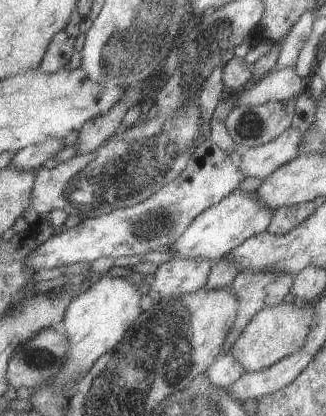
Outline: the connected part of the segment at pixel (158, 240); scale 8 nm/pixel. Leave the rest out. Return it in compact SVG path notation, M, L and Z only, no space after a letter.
M207 139L194 150L186 169L147 200L97 218L83 219L70 229L55 231L47 241L32 250L25 264L40 271L77 262L90 263L105 257L127 258L153 250L161 251L172 245L204 210L239 189L244 178L242 156L225 152Z

